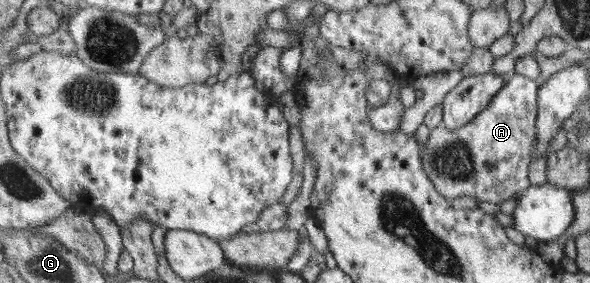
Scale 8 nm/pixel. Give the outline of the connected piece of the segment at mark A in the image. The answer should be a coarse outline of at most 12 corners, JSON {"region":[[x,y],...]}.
{"region":[[515,74],[473,121],[430,131],[439,193],[499,205],[538,149],[537,80]]}

